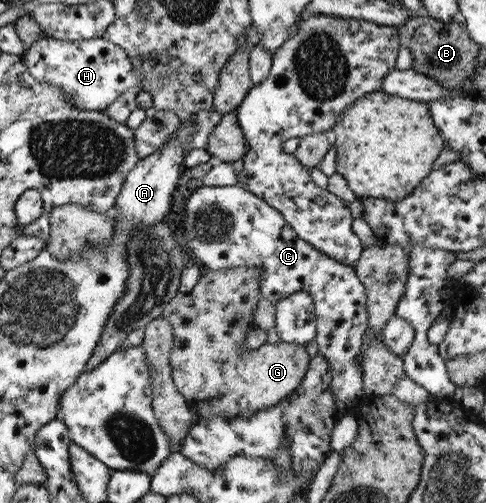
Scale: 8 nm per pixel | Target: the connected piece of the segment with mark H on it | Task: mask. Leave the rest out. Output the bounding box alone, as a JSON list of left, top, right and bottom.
[22,37,143,110]

